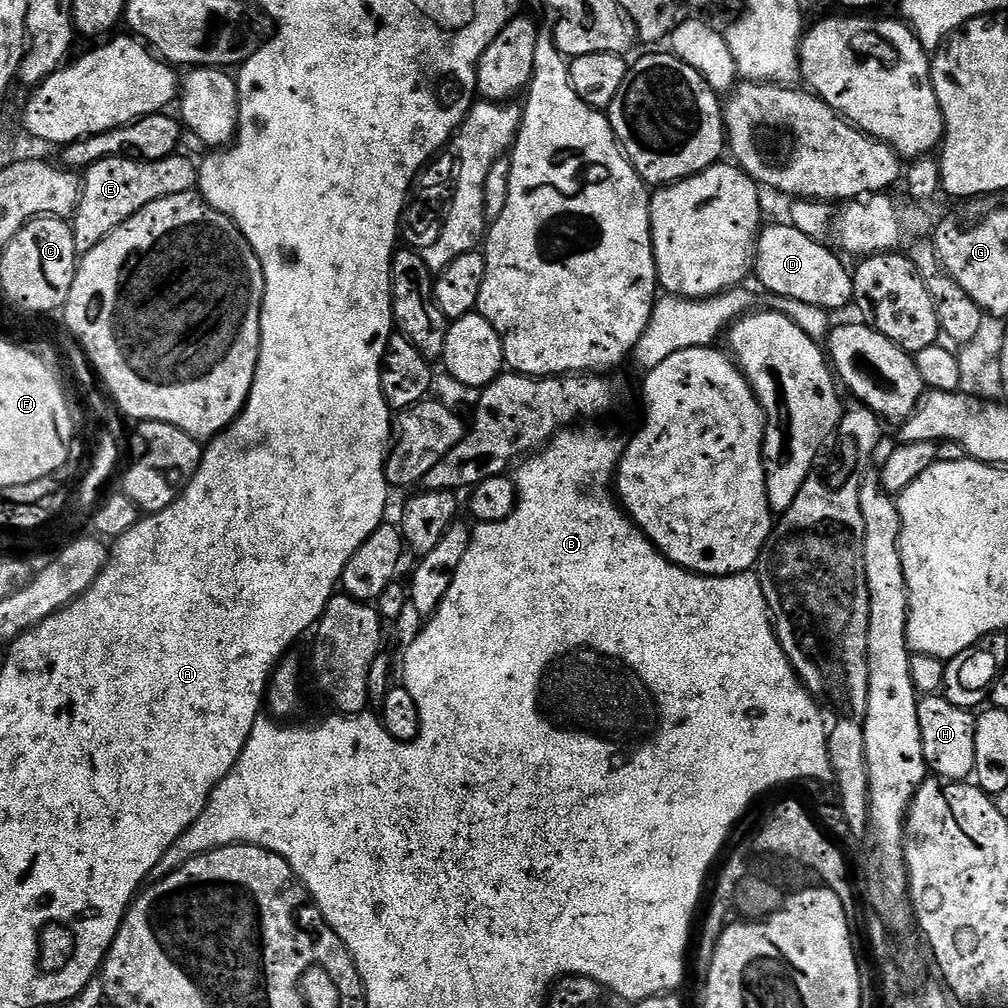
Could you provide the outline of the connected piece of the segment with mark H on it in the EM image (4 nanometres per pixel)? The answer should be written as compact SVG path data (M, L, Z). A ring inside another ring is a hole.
M942 694L925 696L918 706L918 726L922 726L922 750L933 777L945 782L964 782L975 773L976 716L969 709L954 706Z

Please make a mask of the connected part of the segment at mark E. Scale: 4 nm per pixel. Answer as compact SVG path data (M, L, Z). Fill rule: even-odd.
M183 154L167 156L161 160L137 160L126 155L94 162L83 173L80 200L70 220L77 253L94 250L102 238L138 214L138 210L150 206L150 202L163 196L193 191L197 184L197 165L191 164Z

